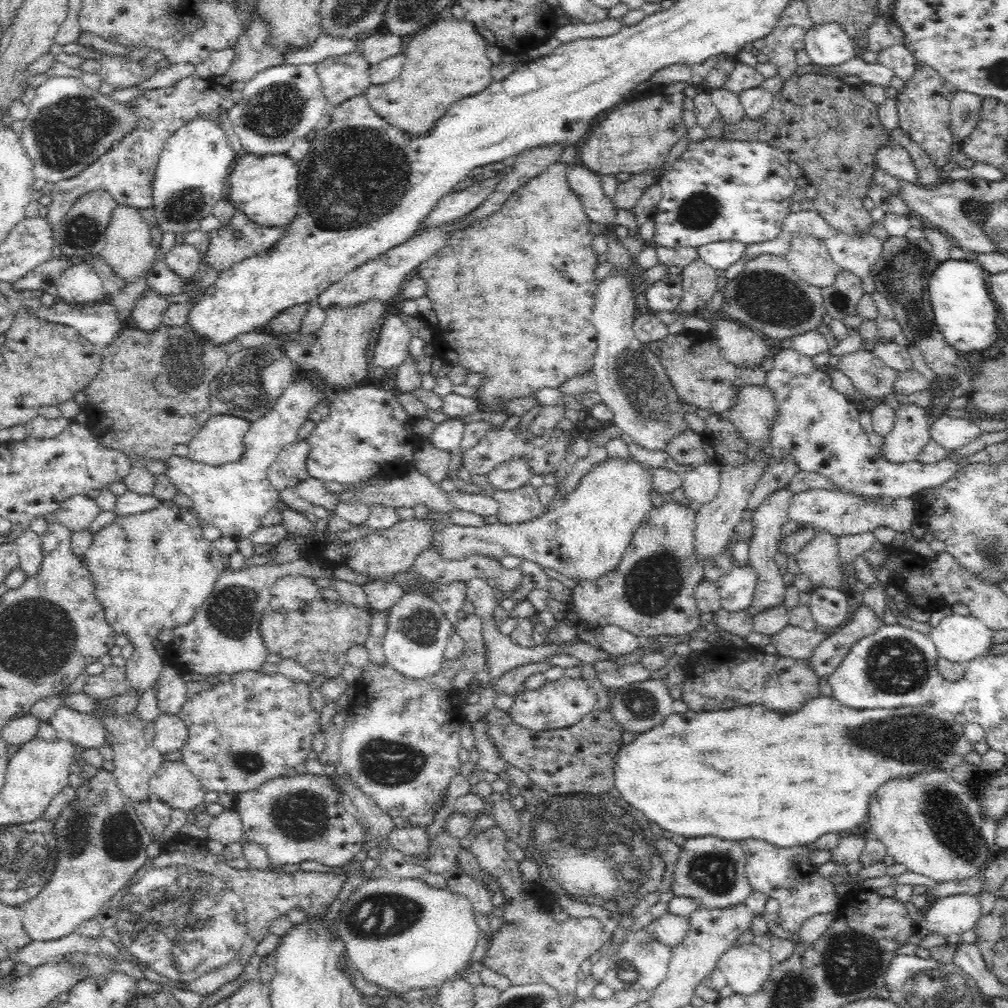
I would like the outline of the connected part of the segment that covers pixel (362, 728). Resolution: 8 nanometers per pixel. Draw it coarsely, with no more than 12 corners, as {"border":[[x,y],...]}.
{"border":[[480,618],[434,676],[361,669],[339,762],[386,814],[434,822],[460,772],[452,679],[488,667]]}

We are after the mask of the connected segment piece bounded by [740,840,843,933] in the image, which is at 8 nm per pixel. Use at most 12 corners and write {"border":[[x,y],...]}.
{"border":[[744,840],[753,890],[779,902],[776,924],[798,933],[838,914],[842,896],[806,845]]}

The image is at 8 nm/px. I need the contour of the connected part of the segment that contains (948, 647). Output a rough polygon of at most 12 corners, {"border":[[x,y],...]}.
{"border":[[950,614],[930,632],[939,656],[986,656],[995,632],[974,616]]}

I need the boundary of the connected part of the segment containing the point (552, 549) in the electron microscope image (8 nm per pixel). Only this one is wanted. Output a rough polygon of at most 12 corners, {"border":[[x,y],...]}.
{"border":[[608,458],[524,523],[445,525],[444,560],[612,572],[652,508],[653,473]]}

